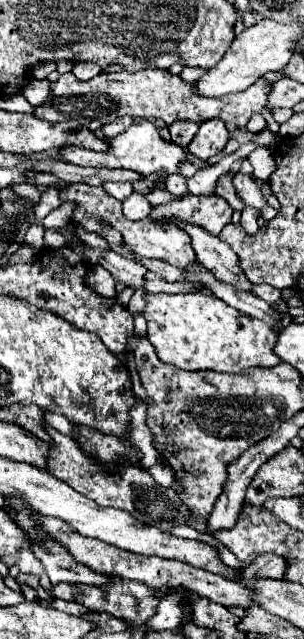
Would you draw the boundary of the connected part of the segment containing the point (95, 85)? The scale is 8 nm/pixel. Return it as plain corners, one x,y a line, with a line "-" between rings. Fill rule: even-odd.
145,68
141,72
135,72
135,74
129,74
125,70
121,72
115,72
115,74
97,74
95,78
87,80
87,82
81,82
77,80
71,72
69,74
63,74
59,76
57,82
51,84
51,90
53,90
53,96
51,100
47,100
43,106
37,106
37,118
45,118
49,122
65,122
65,120
77,120
81,122
83,126
89,126
89,130
99,130
101,126
105,126
107,122
113,122
121,116
131,116
131,118
143,118
143,120
153,120
153,118
159,118
163,120
165,124
173,124
175,120
193,120
193,122
205,122
205,120
211,120
211,118
221,118
225,124
233,124
237,128
245,128
245,124
249,122
251,114
261,114
267,122
269,122
269,128
275,124
271,114
269,114
269,108
267,108
267,98
269,98
269,90
271,90
271,82
267,82
265,78
259,78
253,86
249,86
247,90
243,92
237,92
237,94
225,94
225,96
219,96
219,98
207,98
207,96
199,96
197,90
195,90
195,82
187,82
183,80
179,74
171,74
169,70
165,68

